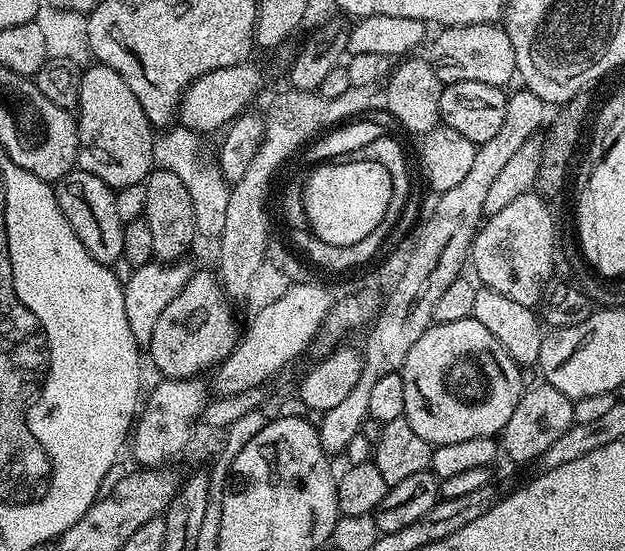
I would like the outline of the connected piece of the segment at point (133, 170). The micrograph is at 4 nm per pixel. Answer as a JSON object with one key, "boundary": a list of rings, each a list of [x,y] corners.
{"boundary":[[[91,63],[91,66],[83,69],[77,124],[78,168],[97,175],[97,179],[116,191],[146,181],[155,165],[156,134],[145,111],[141,111],[141,103],[137,103],[137,95],[129,91],[129,83],[125,83],[125,79],[121,79],[113,67]]]}

